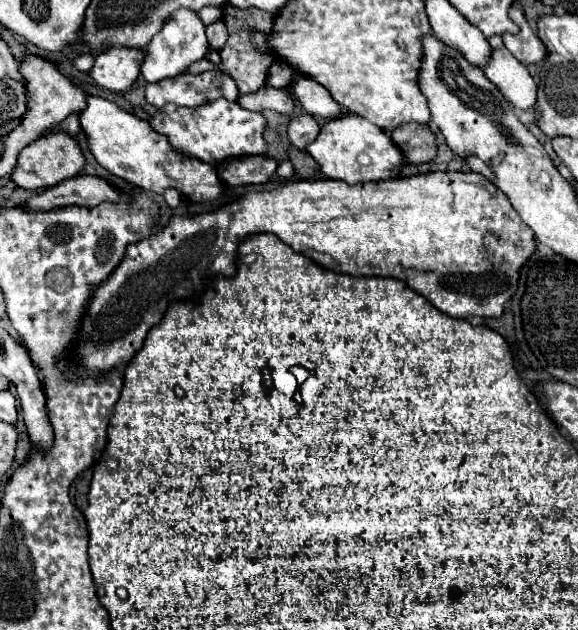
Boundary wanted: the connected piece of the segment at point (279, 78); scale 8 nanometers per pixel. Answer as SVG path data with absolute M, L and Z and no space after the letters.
M274 62L268 70L268 78L266 84L272 88L286 88L294 78L298 78L300 74L296 74L290 66L286 66L284 62Z

